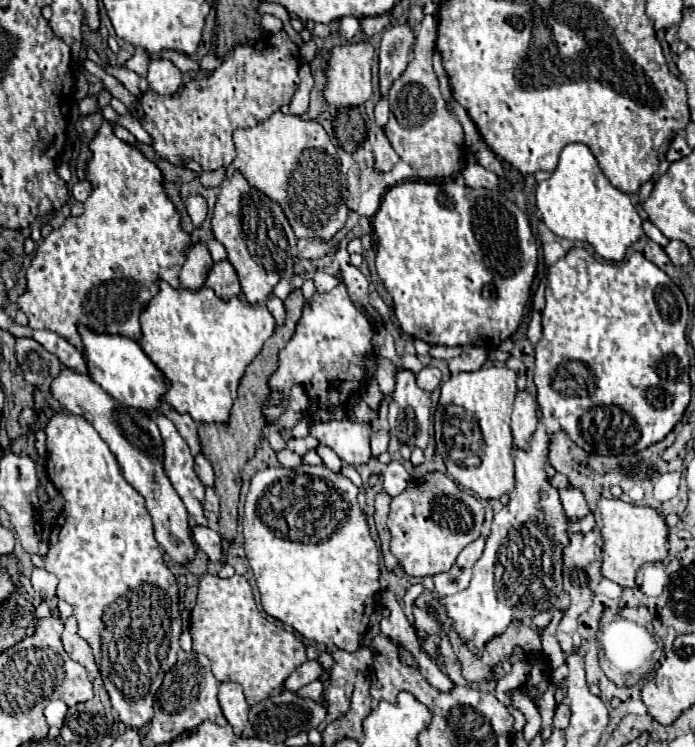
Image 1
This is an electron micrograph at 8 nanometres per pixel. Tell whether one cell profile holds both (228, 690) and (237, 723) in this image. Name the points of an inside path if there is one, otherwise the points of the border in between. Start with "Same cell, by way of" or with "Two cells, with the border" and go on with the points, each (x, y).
Same cell, by way of (226, 706)

